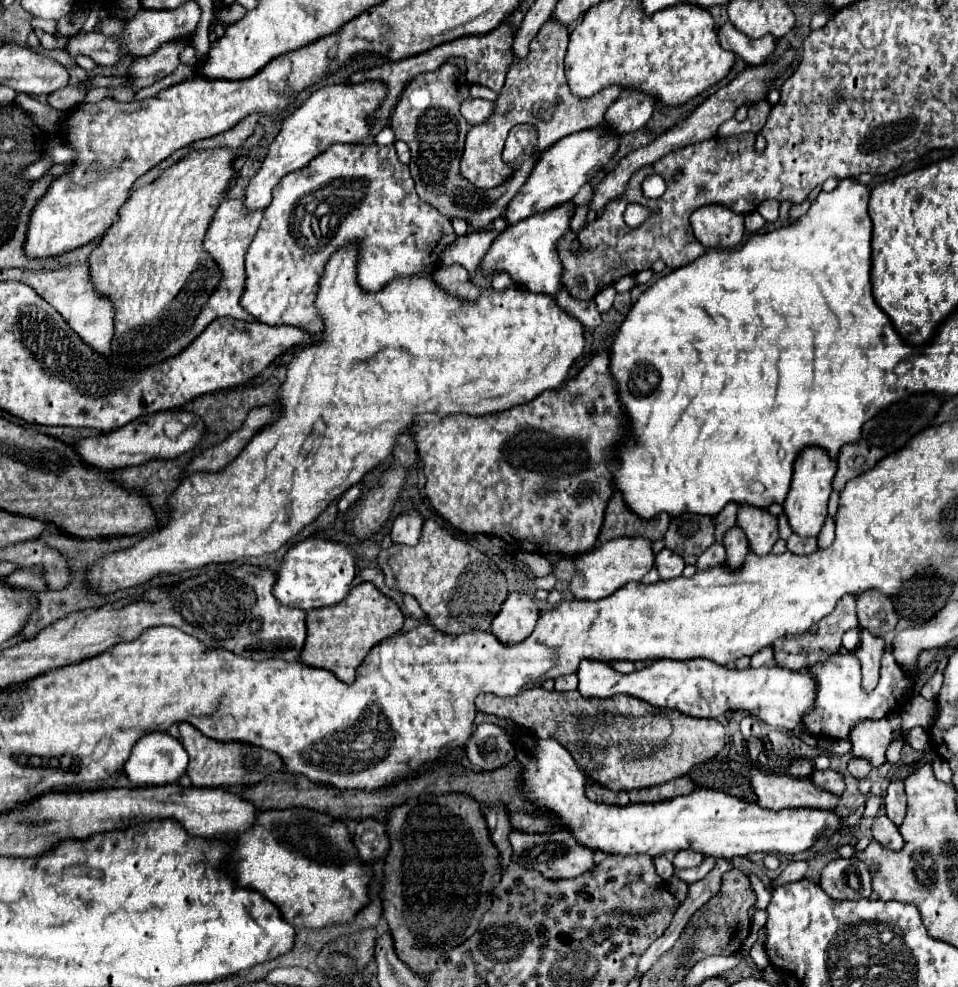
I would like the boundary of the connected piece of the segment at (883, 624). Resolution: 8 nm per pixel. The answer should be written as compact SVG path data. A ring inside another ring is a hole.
M870 590L858 596L858 620L872 636L890 636L898 624L898 614L888 596Z

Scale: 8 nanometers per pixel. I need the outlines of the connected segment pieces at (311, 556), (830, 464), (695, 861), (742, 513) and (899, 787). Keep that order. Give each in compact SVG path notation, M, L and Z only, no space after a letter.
M306 538L294 544L282 558L280 570L276 572L276 582L272 594L284 606L296 606L300 610L322 608L338 604L344 600L352 588L356 576L356 558L348 546L342 546L324 538Z
M804 448L794 464L794 478L790 492L782 504L788 524L794 534L806 538L818 538L826 516L828 516L828 498L832 492L832 478L836 474L836 460L830 460L822 448Z
M684 850L684 852L678 852L678 854L674 856L674 862L672 862L672 864L674 864L676 868L694 868L694 866L702 864L702 860L704 860L702 854Z
M740 506L736 516L736 526L744 530L750 550L758 556L764 556L772 550L774 542L778 540L778 520L770 516L766 510Z
M892 782L888 794L884 796L884 806L888 808L888 818L898 826L906 816L906 792L902 782Z

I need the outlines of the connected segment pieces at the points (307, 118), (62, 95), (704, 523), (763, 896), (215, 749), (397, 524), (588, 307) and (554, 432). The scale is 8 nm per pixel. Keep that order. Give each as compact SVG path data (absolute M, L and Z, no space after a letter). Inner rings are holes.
M364 82L358 86L348 84L328 84L316 92L310 94L310 98L298 106L284 122L280 134L274 138L274 142L268 148L268 156L262 162L262 168L258 174L250 180L246 186L244 196L244 208L248 212L262 210L270 204L272 188L290 172L296 172L310 164L312 158L322 154L332 144L352 144L356 140L368 138L370 124L364 118L370 118L382 98L386 96L386 86L382 82Z
M68 84L66 88L62 88L58 92L52 92L48 96L48 104L56 110L70 110L70 108L78 106L84 100L86 94L88 94L88 90L80 88L80 84L74 84L74 86Z
M680 516L672 518L664 536L664 546L680 556L700 556L714 544L714 518L706 516Z
M750 876L752 880L752 888L756 890L756 896L758 896L758 902L756 902L756 910L764 910L768 904L770 904L770 898L772 898L772 892L764 888L764 884L756 878L756 876Z
M188 722L180 724L180 740L182 740L184 750L190 756L188 776L190 776L192 784L198 788L222 788L222 786L244 786L244 784L252 786L252 784L258 784L260 780L264 780L268 774L284 770L284 764L278 758L278 754L258 748L258 746L242 744L242 742L212 740Z
M410 510L408 514L402 514L394 520L392 530L390 530L390 538L394 544L414 546L414 544L418 544L420 532L422 532L422 518L418 516L418 512Z
M564 288L554 294L554 300L556 300L556 304L558 304L566 314L570 314L572 318L576 318L586 330L594 330L594 328L602 322L600 314L598 314L598 310L596 310L594 300L588 300L588 302L584 302L584 300L574 300Z
M616 325L610 326L600 348L595 350L594 356L590 358L590 362L580 370L578 376L566 380L560 388L556 390L546 390L542 394L538 394L534 400L520 404L516 408L510 408L506 412L498 412L498 414L488 414L488 416L464 416L464 414L454 414L454 416L434 416L434 414L422 414L414 418L414 426L410 428L410 434L414 436L416 448L418 448L418 456L424 462L424 472L426 472L426 496L430 498L432 506L436 508L438 514L442 514L452 526L460 528L462 532L470 532L470 534L492 534L502 538L504 542L516 546L522 552L540 552L540 554L550 554L556 552L560 556L578 556L584 554L588 550L592 550L592 546L598 540L598 532L604 520L604 508L612 496L612 472L616 470L616 462L614 462L614 454L616 454L616 446L620 444L624 432L626 432L626 416L618 404L618 388L610 376L608 370L608 346L606 346L606 337L615 330Z

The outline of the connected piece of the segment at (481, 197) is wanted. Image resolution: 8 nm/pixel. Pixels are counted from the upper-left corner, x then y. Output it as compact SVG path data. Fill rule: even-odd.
M442 64L434 72L426 72L416 76L400 94L400 100L392 112L390 126L396 134L396 140L402 140L408 144L412 158L410 158L410 174L416 182L416 192L420 200L426 204L438 208L440 214L452 218L466 220L476 230L486 230L492 226L492 222L506 210L508 202L518 194L522 184L526 182L526 176L536 164L538 154L534 152L536 136L534 126L514 126L508 134L508 146L504 148L504 158L510 162L514 170L512 180L506 184L494 188L494 190L480 190L474 188L466 178L460 174L460 156L464 150L464 140L470 130L470 124L460 114L460 104L470 96L470 86L464 78L464 74L452 66ZM412 92L424 92L428 98L418 108L412 104Z

